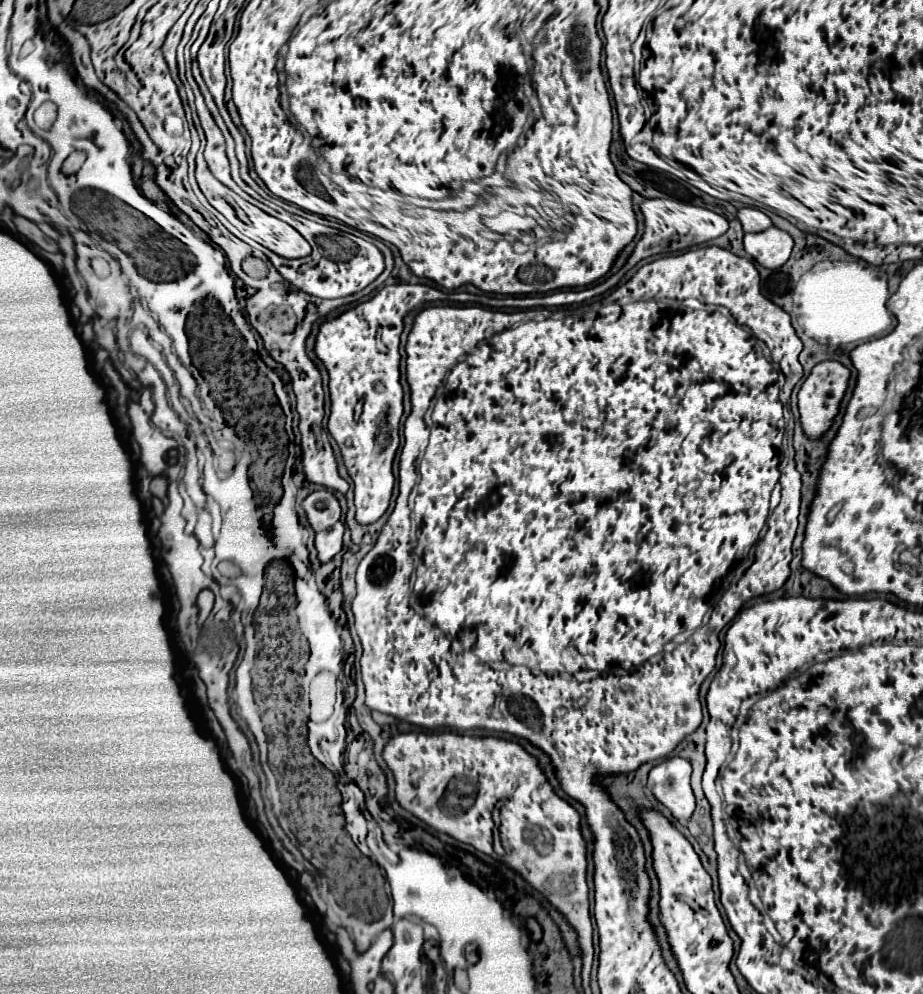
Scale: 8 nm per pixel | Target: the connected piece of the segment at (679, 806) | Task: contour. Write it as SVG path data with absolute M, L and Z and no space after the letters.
M680 756L666 758L666 762L652 768L648 776L648 788L652 788L654 796L672 812L680 822L690 820L696 800L690 788L692 766L688 760Z

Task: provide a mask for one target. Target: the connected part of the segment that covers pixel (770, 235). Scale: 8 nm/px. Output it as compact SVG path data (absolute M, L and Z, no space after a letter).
M770 226L768 230L744 236L746 252L764 268L780 268L792 252L792 238L788 232Z

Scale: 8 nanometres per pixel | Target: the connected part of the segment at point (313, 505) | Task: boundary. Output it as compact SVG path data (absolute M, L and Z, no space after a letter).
M328 490L312 492L302 502L302 508L304 508L304 512L308 516L308 522L310 522L314 532L328 530L330 526L334 526L340 520L340 512L342 512L338 500Z

